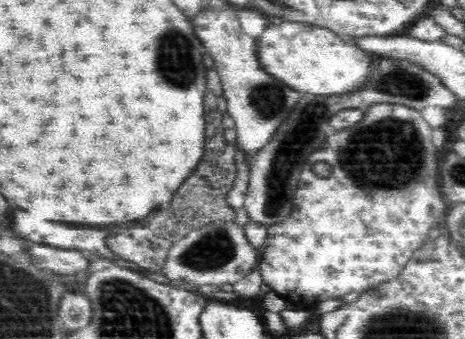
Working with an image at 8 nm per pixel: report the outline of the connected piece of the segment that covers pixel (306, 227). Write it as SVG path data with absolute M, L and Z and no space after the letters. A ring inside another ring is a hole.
M374 104L366 111L365 120L362 120L355 127L345 129L343 132L331 132L321 145L321 148L314 150L305 161L305 166L301 169L299 184L294 192L293 204L289 216L281 222L273 222L268 225L268 234L260 249L257 268L262 274L264 284L269 285L273 291L279 294L283 301L300 305L301 308L311 308L313 305L325 301L326 299L339 299L351 292L361 292L367 288L386 282L393 281L399 276L401 269L411 260L411 256L417 248L421 248L423 240L427 238L427 233L431 226L437 222L437 218L443 218L445 202L439 192L439 180L437 180L437 154L435 146L431 141L431 127L427 124L421 111L398 104ZM315 164L327 164L331 172L327 176L318 176L313 172Z

